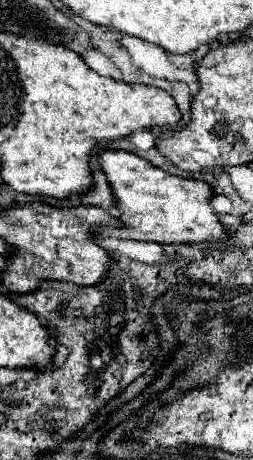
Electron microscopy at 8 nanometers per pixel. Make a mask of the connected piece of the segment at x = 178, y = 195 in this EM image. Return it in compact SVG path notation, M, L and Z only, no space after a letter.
M99 151L97 161L109 181L115 209L123 227L99 227L97 235L155 241L155 243L201 243L223 241L227 233L219 221L219 215L209 207L211 187L201 179L171 175L149 161L129 151Z

